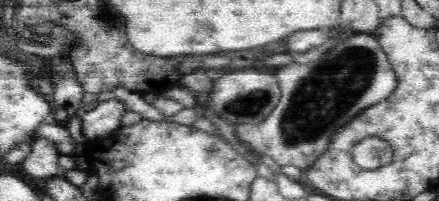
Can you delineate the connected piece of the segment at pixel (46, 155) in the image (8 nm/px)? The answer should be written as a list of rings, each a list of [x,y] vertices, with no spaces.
[[[36,137],[31,146],[31,153],[21,162],[25,173],[32,178],[46,181],[58,176],[59,165],[57,161],[62,154],[56,145],[47,139]]]

